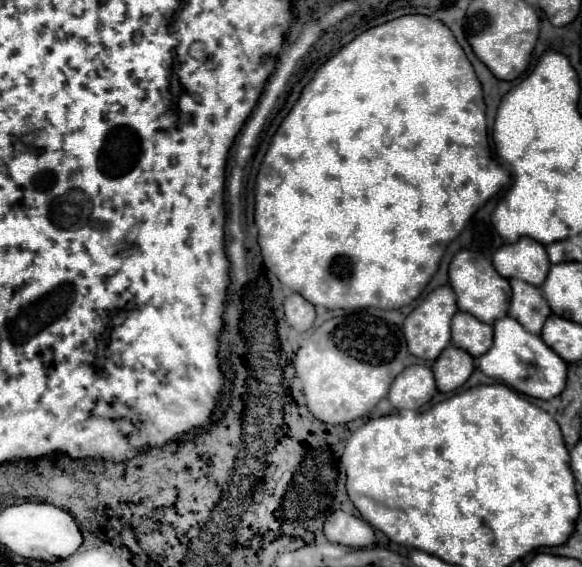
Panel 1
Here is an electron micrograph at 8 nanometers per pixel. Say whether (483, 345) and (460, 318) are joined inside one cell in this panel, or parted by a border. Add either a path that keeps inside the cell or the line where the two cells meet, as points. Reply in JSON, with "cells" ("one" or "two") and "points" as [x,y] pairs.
{"cells":"one","points":[[477,346],[471,322]]}

